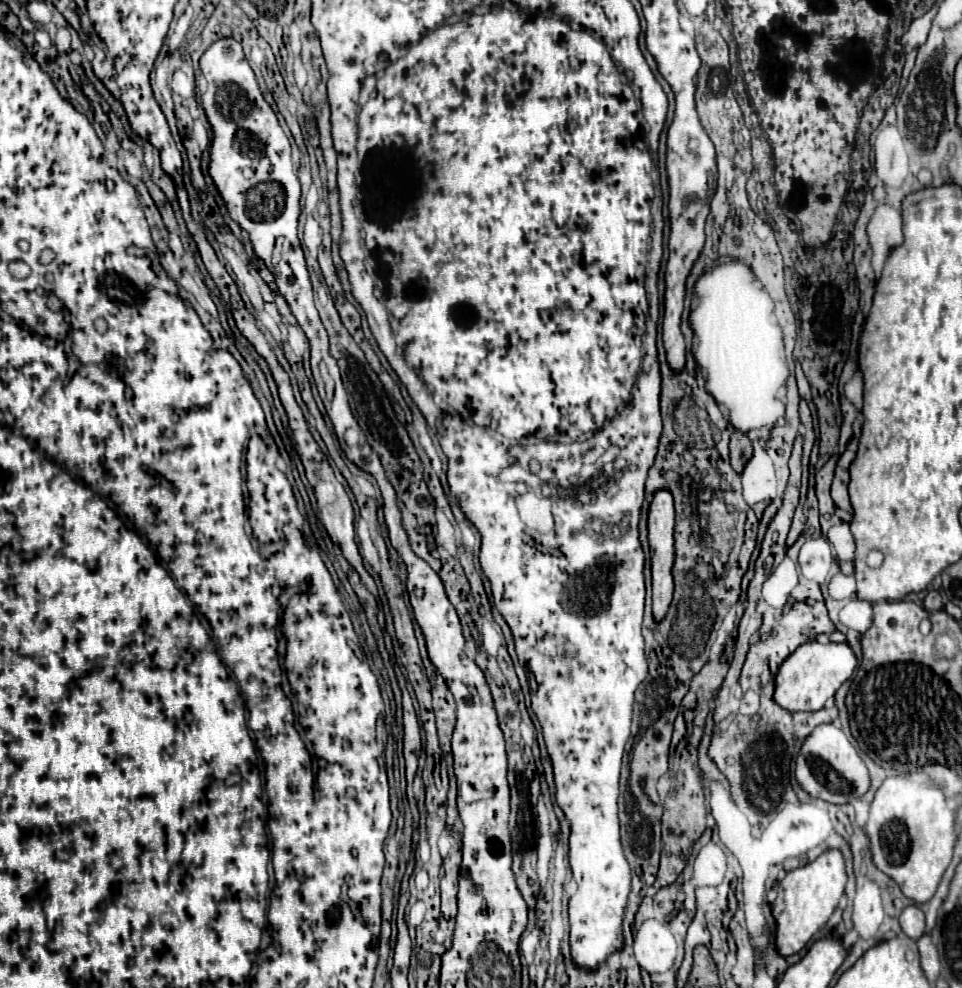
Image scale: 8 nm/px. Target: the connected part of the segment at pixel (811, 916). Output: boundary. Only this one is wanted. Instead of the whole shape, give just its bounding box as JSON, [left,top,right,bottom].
[772,848,848,956]

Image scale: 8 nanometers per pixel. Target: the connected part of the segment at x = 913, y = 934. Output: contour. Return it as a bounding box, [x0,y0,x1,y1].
[900,906,924,940]

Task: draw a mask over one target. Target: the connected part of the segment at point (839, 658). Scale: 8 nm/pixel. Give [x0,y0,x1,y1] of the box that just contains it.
[774,640,858,712]

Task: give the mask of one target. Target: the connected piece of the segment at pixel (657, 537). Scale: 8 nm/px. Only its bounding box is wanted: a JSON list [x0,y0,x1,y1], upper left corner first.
[648,490,674,620]

